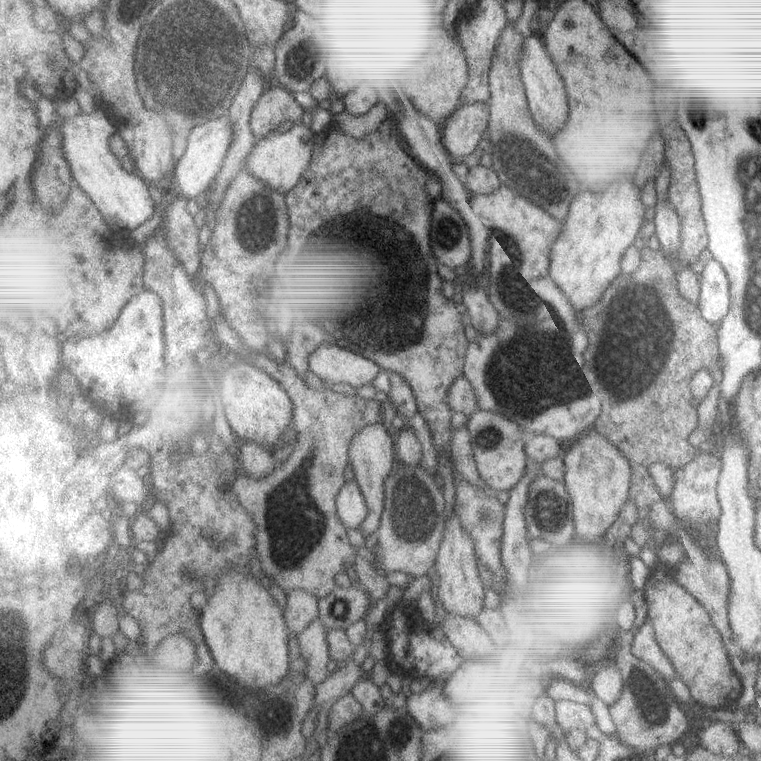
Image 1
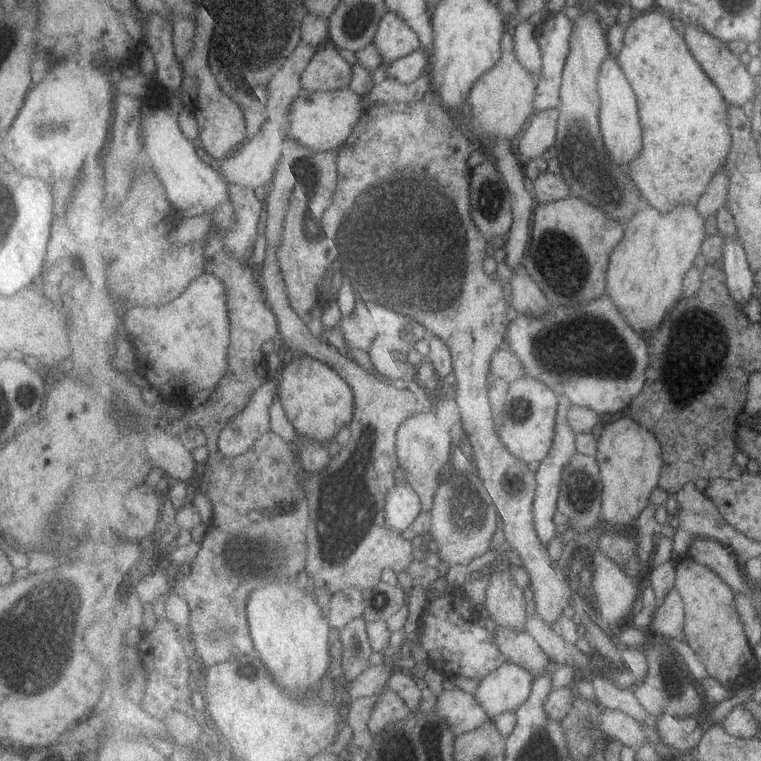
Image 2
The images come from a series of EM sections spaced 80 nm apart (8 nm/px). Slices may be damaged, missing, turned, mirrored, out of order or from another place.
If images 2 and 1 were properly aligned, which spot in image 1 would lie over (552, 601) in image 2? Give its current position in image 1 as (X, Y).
(507, 599)

